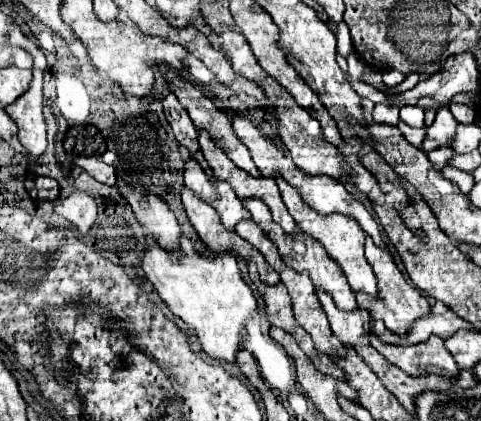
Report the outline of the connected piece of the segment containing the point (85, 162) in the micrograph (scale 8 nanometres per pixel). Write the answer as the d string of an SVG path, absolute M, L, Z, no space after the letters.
M100 155L76 157L72 163L78 165L78 167L82 167L86 173L90 173L100 183L106 183L106 185L114 185L116 183L116 171L114 171L114 167L112 165L106 165Z

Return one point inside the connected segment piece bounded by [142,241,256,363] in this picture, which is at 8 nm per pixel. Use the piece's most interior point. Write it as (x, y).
(206, 291)

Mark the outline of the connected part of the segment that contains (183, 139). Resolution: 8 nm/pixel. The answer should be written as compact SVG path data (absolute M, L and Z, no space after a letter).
M168 93L162 103L164 103L166 119L168 119L168 123L170 123L172 131L174 131L174 135L176 135L178 143L184 145L184 147L188 147L190 155L192 155L200 165L204 165L206 159L202 157L200 147L198 147L198 139L196 139L196 137L198 137L198 129L192 125L186 109L178 103L178 99L176 99L174 93Z

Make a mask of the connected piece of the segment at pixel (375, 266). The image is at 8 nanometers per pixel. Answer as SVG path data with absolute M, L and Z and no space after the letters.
M366 237L366 261L372 265L372 271L376 275L376 281L378 281L378 291L380 291L380 297L368 297L366 293L356 293L356 301L358 301L358 307L370 311L370 315L374 319L382 319L386 329L390 329L392 333L404 337L406 335L406 329L414 323L416 317L422 317L422 315L428 315L430 313L430 303L426 297L420 295L420 291L400 273L400 269L396 267L392 255L374 245L372 237Z

